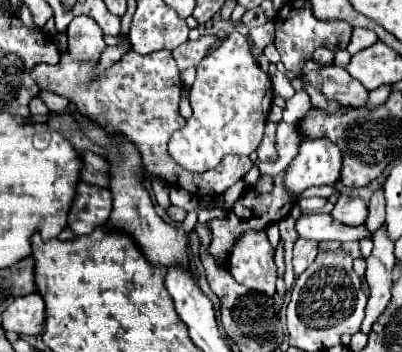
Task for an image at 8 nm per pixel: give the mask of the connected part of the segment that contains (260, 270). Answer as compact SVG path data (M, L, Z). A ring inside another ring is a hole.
M248 231L236 243L232 257L228 261L228 271L244 287L274 295L276 265L274 253L264 231Z

